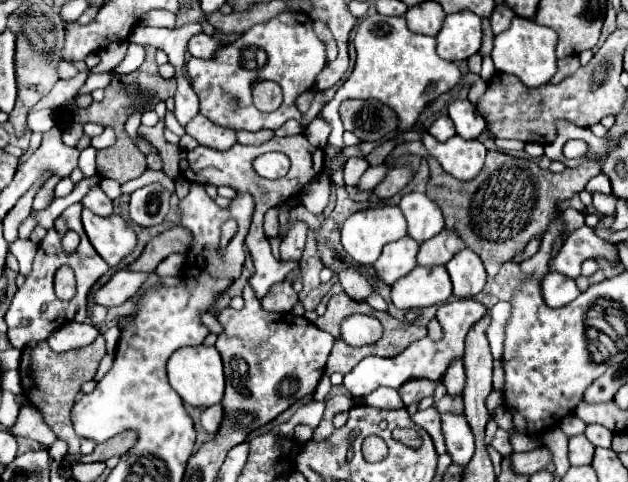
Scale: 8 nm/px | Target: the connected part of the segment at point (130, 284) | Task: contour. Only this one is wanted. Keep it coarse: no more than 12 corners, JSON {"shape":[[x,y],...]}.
{"shape":[[119,270],[93,300],[121,306],[137,294],[149,274]]}

